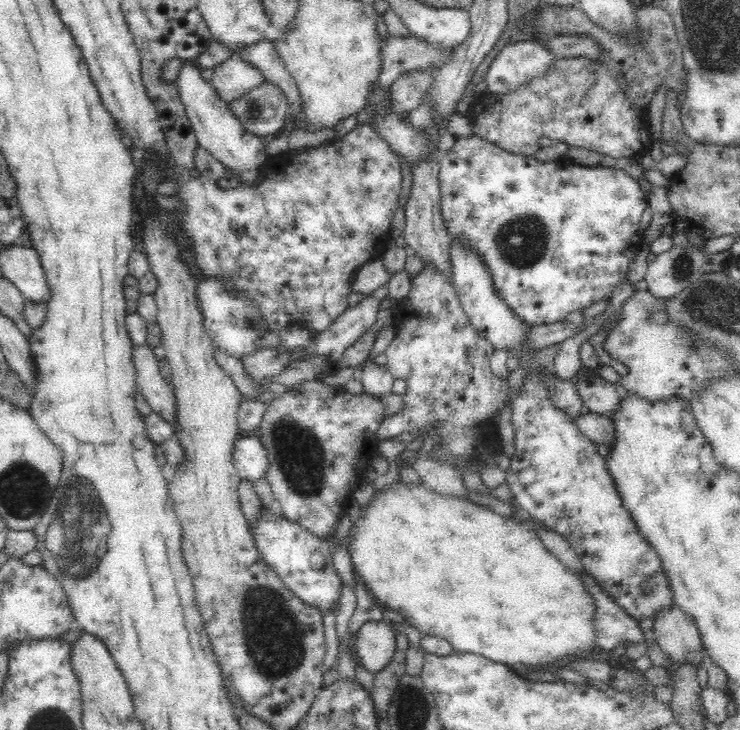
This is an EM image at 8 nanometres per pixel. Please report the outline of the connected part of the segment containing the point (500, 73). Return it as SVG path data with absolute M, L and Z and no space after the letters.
M538 40L516 41L498 52L490 62L483 81L487 90L493 93L513 91L544 74L555 58Z

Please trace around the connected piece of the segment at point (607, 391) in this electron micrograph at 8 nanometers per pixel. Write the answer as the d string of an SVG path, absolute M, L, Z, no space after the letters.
M583 367L573 381L586 410L610 416L617 407L620 398L614 384L604 380L596 370Z

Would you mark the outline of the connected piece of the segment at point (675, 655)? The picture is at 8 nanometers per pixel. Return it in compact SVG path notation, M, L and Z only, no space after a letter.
M678 605L662 610L653 619L655 640L672 663L678 666L689 662L698 669L700 662L708 661L708 651L702 647L698 626Z

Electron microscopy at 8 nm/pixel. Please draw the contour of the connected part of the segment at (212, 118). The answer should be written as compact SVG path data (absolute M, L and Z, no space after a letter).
M186 60L180 65L178 78L174 82L198 144L214 155L224 168L233 170L238 176L238 184L246 183L247 186L252 186L252 183L260 180L260 167L268 157L263 139L242 126L237 116L229 109L229 104L218 96L212 83L202 78L201 69L195 61Z

